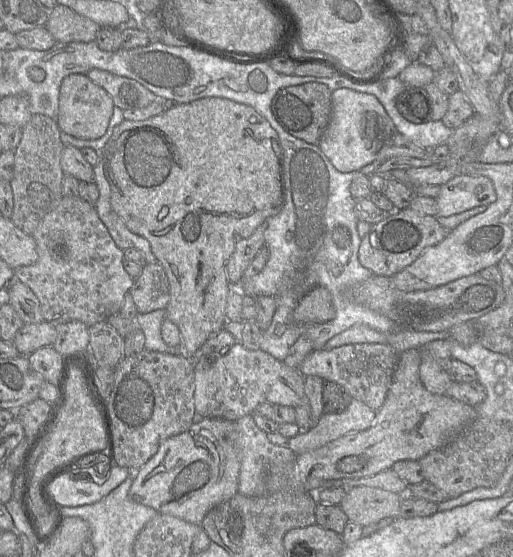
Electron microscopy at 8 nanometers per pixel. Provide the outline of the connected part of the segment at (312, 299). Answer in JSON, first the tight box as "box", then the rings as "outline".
{"box":[293,287,335,324],"outline":[[[314,287],[307,292],[293,311],[296,324],[326,323],[335,318],[332,296],[325,287]]]}

